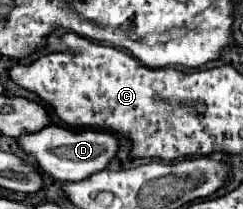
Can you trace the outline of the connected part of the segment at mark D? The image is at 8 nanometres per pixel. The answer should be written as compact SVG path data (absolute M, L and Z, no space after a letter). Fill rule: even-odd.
M59 125L45 127L45 131L39 133L27 133L17 137L19 145L35 157L39 163L39 169L59 181L81 181L91 177L93 173L99 173L107 169L119 149L119 139L111 131L99 131L99 129L67 129Z

